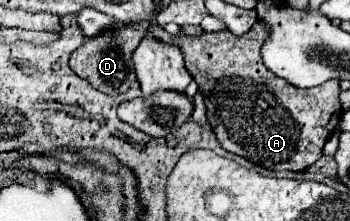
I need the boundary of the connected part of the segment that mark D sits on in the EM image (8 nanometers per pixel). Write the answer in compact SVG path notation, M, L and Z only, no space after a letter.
M118 23L114 29L106 29L96 37L88 37L82 47L78 47L70 57L70 67L82 79L88 79L98 91L108 95L118 95L130 89L136 81L136 71L132 65L132 53L138 47L142 35L146 35L148 23Z

